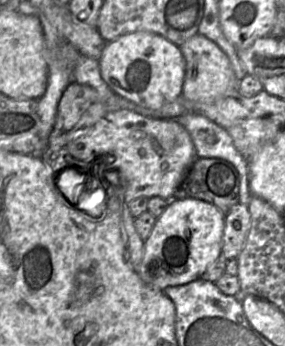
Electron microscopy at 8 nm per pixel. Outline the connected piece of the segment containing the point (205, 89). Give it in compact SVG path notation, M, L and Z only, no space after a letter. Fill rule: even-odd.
M196 33L180 46L180 50L185 60L186 69L182 90L184 99L189 101L213 101L225 95L228 90L234 90L238 85L239 80L235 77L227 55L209 38Z

